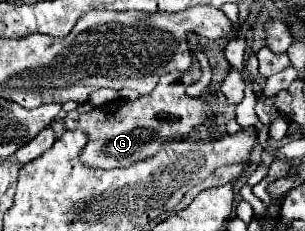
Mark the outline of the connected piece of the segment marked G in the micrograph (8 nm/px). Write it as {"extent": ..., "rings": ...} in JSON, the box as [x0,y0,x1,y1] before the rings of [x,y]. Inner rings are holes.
{"extent":[65,72,217,170],"rings":[[[169,72],[159,80],[151,94],[141,96],[135,102],[119,100],[87,114],[69,112],[65,116],[67,130],[83,130],[89,136],[87,150],[83,150],[83,162],[105,170],[131,166],[155,154],[155,150],[159,150],[163,142],[169,142],[169,138],[185,138],[185,134],[189,134],[197,124],[205,124],[209,120],[205,116],[205,108],[213,106],[217,100],[209,94],[189,98],[185,94],[189,84],[193,84],[189,72]]]}

